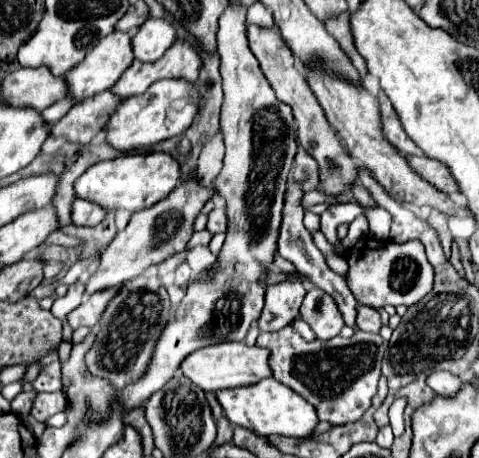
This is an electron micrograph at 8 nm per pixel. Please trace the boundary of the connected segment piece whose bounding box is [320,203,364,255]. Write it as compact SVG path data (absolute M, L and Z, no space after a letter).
M346 203L346 205L331 205L328 211L324 211L322 217L322 227L320 231L326 235L328 243L336 253L344 253L344 247L340 245L340 239L336 237L336 225L340 223L352 223L356 217L364 215L364 209L358 203Z

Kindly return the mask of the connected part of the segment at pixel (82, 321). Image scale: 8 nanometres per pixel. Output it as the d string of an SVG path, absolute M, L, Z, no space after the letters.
M120 287L108 289L108 291L100 291L98 295L88 297L78 309L74 309L70 315L67 316L66 321L73 328L78 327L94 327L98 323L98 317L102 315L102 311L106 309L108 301L118 293Z

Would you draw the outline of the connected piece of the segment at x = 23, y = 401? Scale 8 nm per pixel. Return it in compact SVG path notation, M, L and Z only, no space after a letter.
M28 391L28 393L20 393L14 401L12 401L12 413L16 413L16 417L24 419L28 417L30 409L32 409L32 403L34 403L34 397L36 397L36 391Z

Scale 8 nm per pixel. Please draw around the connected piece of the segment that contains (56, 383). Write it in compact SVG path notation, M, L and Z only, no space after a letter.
M52 361L46 365L40 375L32 381L34 389L58 389L60 391L60 361Z

